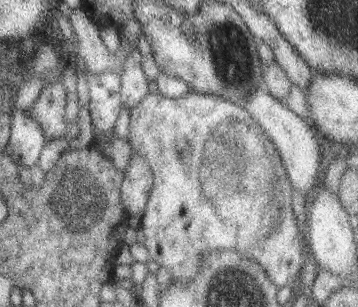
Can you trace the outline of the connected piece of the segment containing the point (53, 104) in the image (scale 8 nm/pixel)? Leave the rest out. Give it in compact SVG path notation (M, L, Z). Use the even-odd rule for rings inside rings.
M59 83L43 86L31 107L24 111L39 125L47 141L60 138L67 132L63 120L65 93Z

